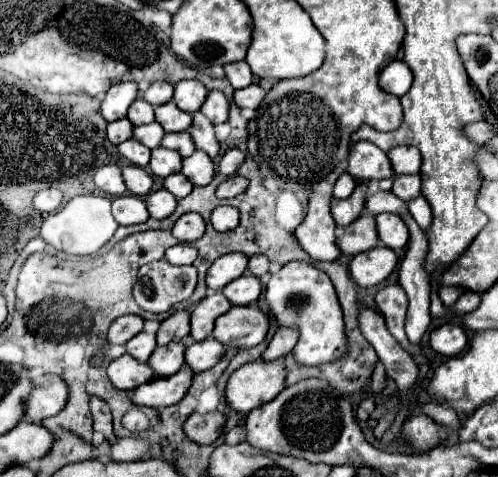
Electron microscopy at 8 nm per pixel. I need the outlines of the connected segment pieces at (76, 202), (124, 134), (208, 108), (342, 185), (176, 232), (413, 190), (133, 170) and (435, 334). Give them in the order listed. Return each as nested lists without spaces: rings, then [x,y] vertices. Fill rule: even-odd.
[[[80,195],[74,197],[66,203],[56,213],[50,213],[42,227],[40,227],[40,237],[50,243],[54,249],[64,251],[68,255],[92,255],[96,253],[104,243],[110,241],[114,231],[118,229],[118,223],[112,217],[110,211],[110,199],[100,197],[100,195]]]
[[[128,119],[112,121],[112,123],[108,123],[108,141],[118,145],[118,143],[130,139],[132,137],[132,129],[134,129],[134,125]]]
[[[210,91],[204,105],[200,107],[200,111],[216,125],[216,123],[224,123],[228,119],[228,101],[224,97],[224,93],[220,91]]]
[[[344,173],[344,175],[340,175],[340,179],[338,179],[336,185],[334,185],[334,197],[336,197],[336,199],[348,199],[348,197],[352,195],[354,187],[356,187],[354,177],[348,175],[348,173]]]
[[[186,213],[182,215],[174,227],[172,227],[172,235],[180,241],[180,243],[194,243],[196,239],[200,239],[204,235],[206,223],[202,219],[202,215],[198,213]]]
[[[394,175],[394,187],[392,193],[396,197],[400,197],[402,201],[410,201],[414,197],[418,197],[420,193],[420,175]]]
[[[128,165],[124,167],[124,183],[128,187],[130,193],[134,195],[148,195],[150,187],[152,187],[152,177],[146,169],[136,167],[136,165]]]
[[[446,323],[430,333],[432,349],[440,355],[446,355],[446,357],[460,355],[464,351],[466,343],[468,343],[466,331],[458,325],[452,325],[452,323]]]

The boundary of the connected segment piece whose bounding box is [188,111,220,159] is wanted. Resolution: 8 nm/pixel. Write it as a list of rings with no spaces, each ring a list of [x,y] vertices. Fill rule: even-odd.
[[[200,111],[194,113],[194,121],[192,121],[188,133],[192,135],[192,141],[194,141],[196,149],[206,151],[212,159],[218,155],[220,145],[218,145],[216,137],[214,137],[214,125],[208,123],[208,119],[204,119],[204,115]]]

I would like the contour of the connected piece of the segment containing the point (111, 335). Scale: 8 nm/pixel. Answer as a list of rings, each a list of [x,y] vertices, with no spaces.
[[[122,315],[108,329],[108,345],[122,345],[142,331],[142,319],[138,315]]]

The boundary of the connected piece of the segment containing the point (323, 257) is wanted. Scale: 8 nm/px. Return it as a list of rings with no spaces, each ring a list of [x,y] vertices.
[[[310,193],[308,215],[296,229],[296,237],[304,251],[316,261],[336,261],[342,251],[336,247],[336,223],[328,215],[328,199]]]

